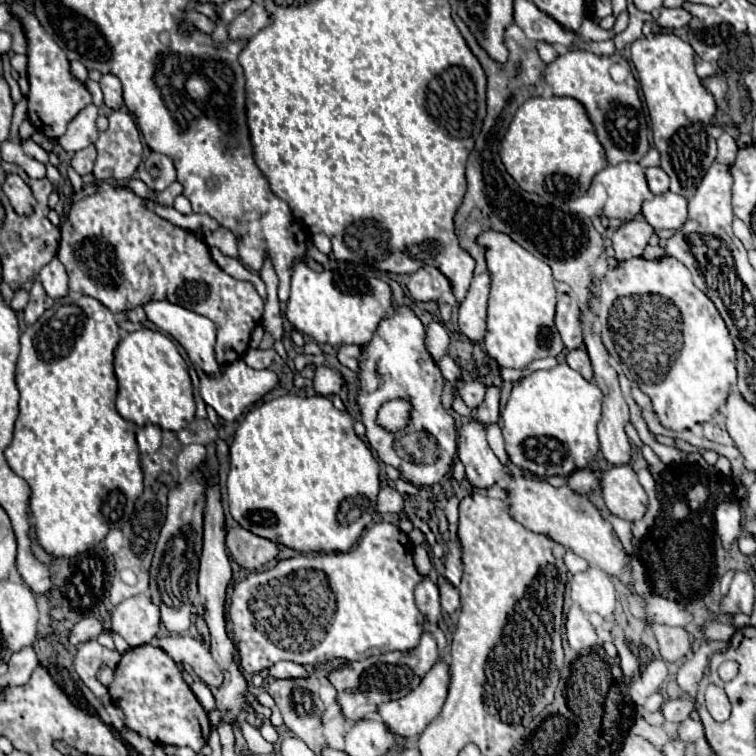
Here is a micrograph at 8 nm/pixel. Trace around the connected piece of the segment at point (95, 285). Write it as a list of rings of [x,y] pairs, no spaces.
[[[101,182],[97,194],[71,204],[67,220],[61,224],[61,242],[57,256],[67,270],[69,290],[99,300],[113,314],[143,306],[149,298],[163,298],[201,316],[207,316],[217,326],[215,358],[223,366],[229,366],[245,356],[251,332],[263,316],[263,300],[259,298],[255,286],[249,280],[237,280],[225,274],[211,258],[207,244],[199,236],[195,236],[191,230],[177,228],[171,222],[159,218],[157,214],[145,210],[141,198],[137,198],[125,186],[113,188],[111,184]]]

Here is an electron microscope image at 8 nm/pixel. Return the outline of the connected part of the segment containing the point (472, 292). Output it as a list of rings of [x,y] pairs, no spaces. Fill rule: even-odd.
[[[485,272],[473,278],[467,298],[459,306],[459,330],[471,342],[481,342],[485,336],[487,296],[489,296],[489,274]]]

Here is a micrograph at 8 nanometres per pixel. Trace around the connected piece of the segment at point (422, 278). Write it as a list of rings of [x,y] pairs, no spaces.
[[[423,266],[409,276],[407,288],[415,300],[431,302],[437,300],[443,292],[449,292],[451,284],[435,266]]]

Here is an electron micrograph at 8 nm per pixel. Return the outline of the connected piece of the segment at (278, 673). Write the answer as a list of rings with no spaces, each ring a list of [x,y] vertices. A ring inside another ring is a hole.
[[[277,662],[275,666],[269,668],[269,674],[273,678],[281,678],[281,680],[287,680],[287,678],[309,678],[309,672],[301,664],[295,664],[295,662]]]

